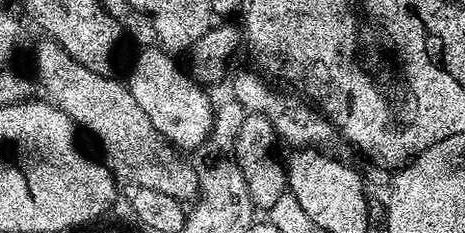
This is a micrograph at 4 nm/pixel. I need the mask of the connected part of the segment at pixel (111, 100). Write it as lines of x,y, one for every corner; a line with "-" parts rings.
42,38
42,41
34,48
34,72
36,82
42,86
45,99
55,104
68,118
74,120
75,125
83,133
98,139
98,144
102,147
105,163
119,181
127,180
127,185
136,188
147,188
148,190
161,190
164,194
172,194
172,198
183,202
190,202
198,195
198,175
193,163
186,160
181,151
169,144
161,134
148,122
148,114
140,110
140,105
136,103
136,98
132,98
129,87
122,84
114,76
96,74
96,70
88,70
88,66
80,66
64,46
60,46
55,40

